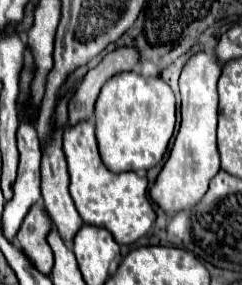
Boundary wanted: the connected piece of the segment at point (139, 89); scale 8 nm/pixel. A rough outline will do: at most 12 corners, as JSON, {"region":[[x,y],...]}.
{"region":[[113,75],[95,103],[101,161],[155,167],[175,129],[159,77]]}

